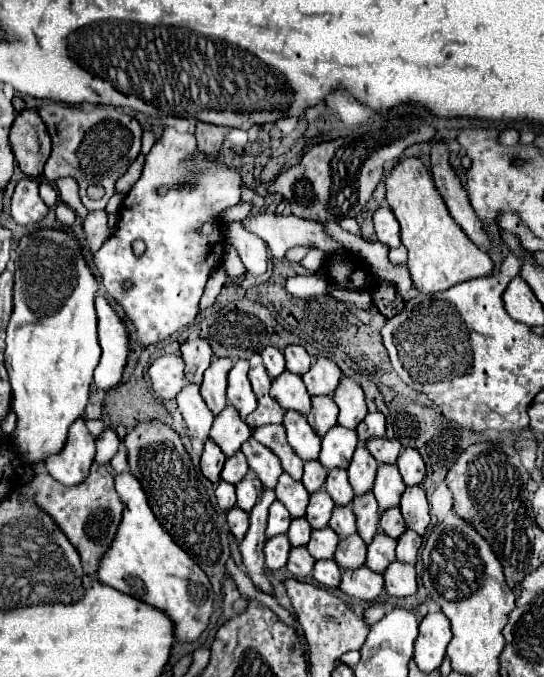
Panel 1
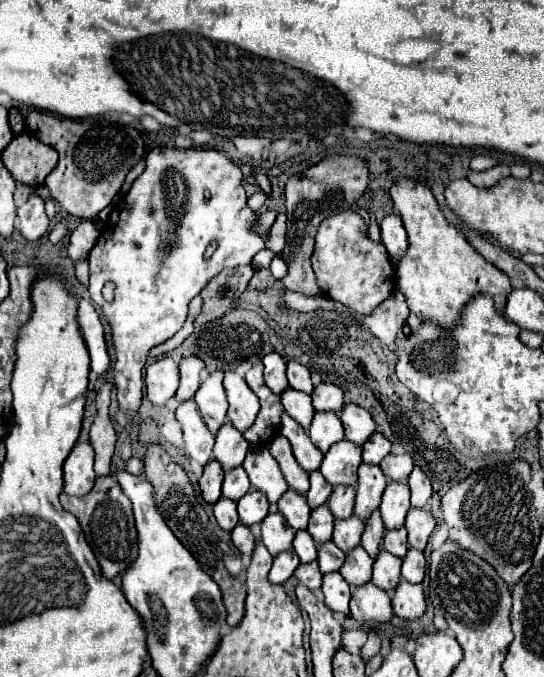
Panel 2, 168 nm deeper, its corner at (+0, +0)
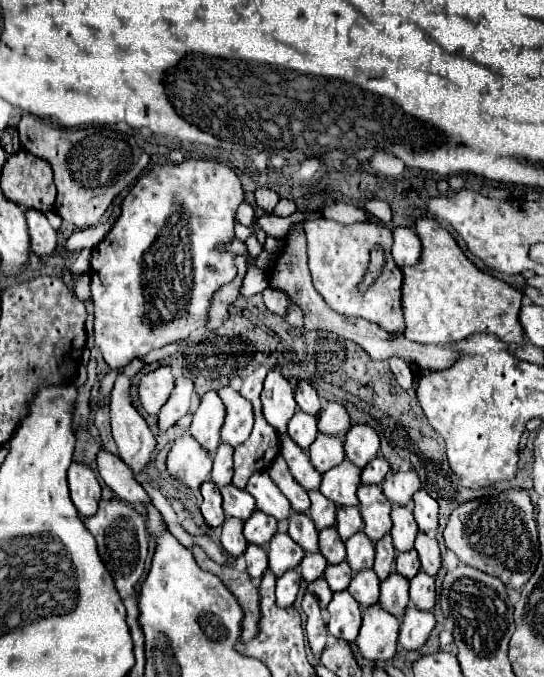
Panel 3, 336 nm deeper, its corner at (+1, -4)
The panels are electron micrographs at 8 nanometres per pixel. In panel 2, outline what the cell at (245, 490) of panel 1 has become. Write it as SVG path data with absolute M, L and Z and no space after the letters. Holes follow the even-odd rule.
M252 489L250 493L246 493L240 501L238 501L238 515L240 515L240 523L244 523L246 527L252 527L256 523L262 523L264 517L268 515L268 499L264 497L264 493Z

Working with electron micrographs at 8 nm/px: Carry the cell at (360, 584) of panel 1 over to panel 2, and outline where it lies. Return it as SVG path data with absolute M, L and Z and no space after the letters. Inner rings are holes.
M366 583L352 591L350 613L358 623L382 625L392 619L392 603L386 591L376 589L376 585Z

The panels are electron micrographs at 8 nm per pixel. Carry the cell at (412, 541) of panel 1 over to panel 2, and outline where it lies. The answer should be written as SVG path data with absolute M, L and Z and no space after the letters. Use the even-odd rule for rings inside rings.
M410 547L408 555L402 563L402 577L408 583L422 583L424 575L426 575L426 557L424 557L424 553Z

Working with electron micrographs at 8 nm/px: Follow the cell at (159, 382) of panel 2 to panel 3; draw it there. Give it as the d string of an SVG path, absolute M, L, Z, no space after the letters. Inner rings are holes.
M169 365L149 371L139 383L141 405L149 415L157 415L173 391L173 373Z

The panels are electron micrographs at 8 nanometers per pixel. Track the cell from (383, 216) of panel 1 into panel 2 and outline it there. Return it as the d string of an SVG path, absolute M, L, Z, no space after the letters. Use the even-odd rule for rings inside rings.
M392 213L392 215L384 217L384 221L380 223L380 231L382 231L382 243L386 245L386 249L392 257L406 255L408 237L406 237L406 229L402 225L400 215Z

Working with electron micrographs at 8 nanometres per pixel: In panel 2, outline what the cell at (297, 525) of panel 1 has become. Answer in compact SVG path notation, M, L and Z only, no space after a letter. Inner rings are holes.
M298 531L298 533L296 533L294 551L296 551L296 555L300 557L302 563L316 561L316 549L318 549L318 545L312 541L312 537L310 537L308 531Z

